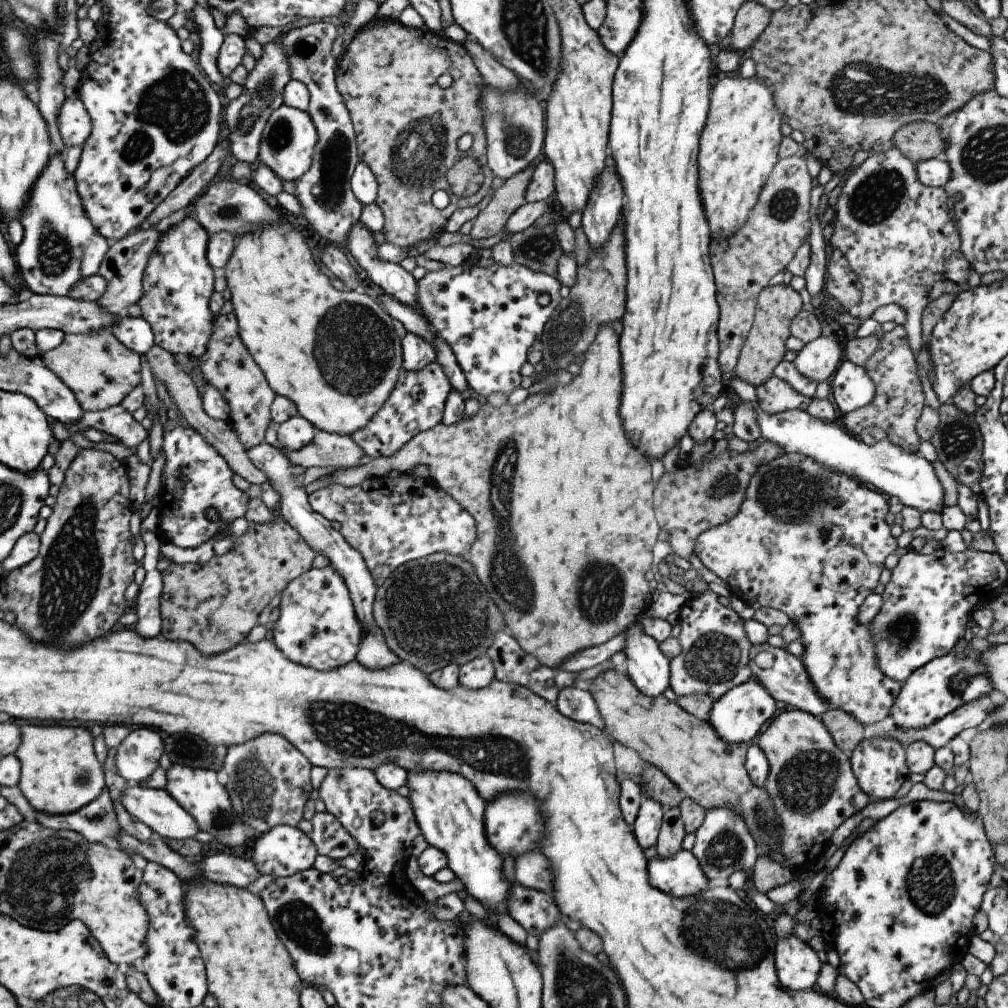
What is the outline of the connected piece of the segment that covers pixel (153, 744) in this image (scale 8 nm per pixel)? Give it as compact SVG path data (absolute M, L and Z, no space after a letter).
M138 728L116 747L116 766L128 781L138 784L156 775L158 760L164 753L162 736L148 728Z

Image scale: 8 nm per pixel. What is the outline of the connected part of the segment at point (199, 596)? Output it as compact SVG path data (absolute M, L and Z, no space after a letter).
M274 513L274 516L276 517L269 523L260 524L249 521L249 527L246 534L235 538L232 548L223 555L213 555L210 560L204 563L184 563L179 565L177 563L169 562L162 565L163 587L162 594L160 595L162 638L166 638L166 640L176 640L176 642L189 642L192 646L198 648L202 654L220 654L247 640L248 633L257 625L260 613L268 607L268 604L272 602L272 598L278 596L291 580L308 572L308 570L313 567L313 560L317 555L317 552L312 550L311 546L308 546L305 538L302 538L302 535L284 517L282 517L280 513Z

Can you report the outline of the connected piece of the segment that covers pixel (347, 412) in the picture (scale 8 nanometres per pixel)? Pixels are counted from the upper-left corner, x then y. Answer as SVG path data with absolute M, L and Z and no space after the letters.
M284 218L273 225L259 226L259 229L252 229L247 233L240 233L234 236L235 245L232 254L225 264L225 278L227 287L231 292L231 302L233 313L236 315L238 332L241 341L252 355L254 362L264 373L270 388L278 395L289 398L297 408L299 414L309 420L316 430L329 433L342 433L351 435L360 430L364 425L368 425L369 420L380 410L380 407L388 400L393 386L396 384L400 367L403 366L403 350L401 338L396 335L392 326L392 317L387 310L373 300L363 291L338 291L330 283L330 279L320 268L320 264L314 260L312 251L304 241L305 230L301 223L294 222L290 218Z

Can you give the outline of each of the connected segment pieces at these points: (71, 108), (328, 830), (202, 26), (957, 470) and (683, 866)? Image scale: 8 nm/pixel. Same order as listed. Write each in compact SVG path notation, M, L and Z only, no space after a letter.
M78 94L65 97L58 116L57 129L66 148L83 146L92 130L92 121Z
M328 811L315 813L310 822L313 828L308 836L316 845L318 854L338 861L352 856L359 849L356 839Z
M196 3L191 10L190 27L198 37L198 44L201 46L198 64L211 82L219 84L224 78L218 70L217 58L225 36L214 25L211 10L210 6L204 8L204 6Z
M941 403L939 407L940 424L936 434L931 439L932 446L934 446L938 455L938 461L946 467L946 470L958 483L966 485L974 494L980 496L979 480L983 469L983 436L978 423L973 415L962 412L952 403Z
M684 849L667 859L656 856L648 860L647 869L651 885L676 898L702 893L709 881L696 856Z

